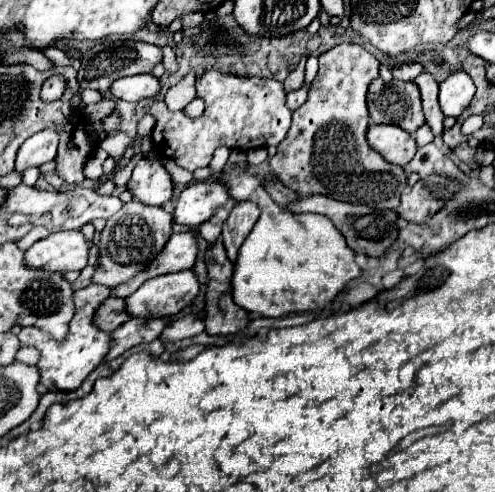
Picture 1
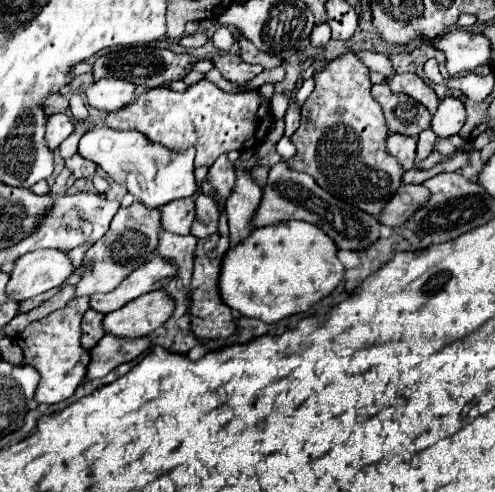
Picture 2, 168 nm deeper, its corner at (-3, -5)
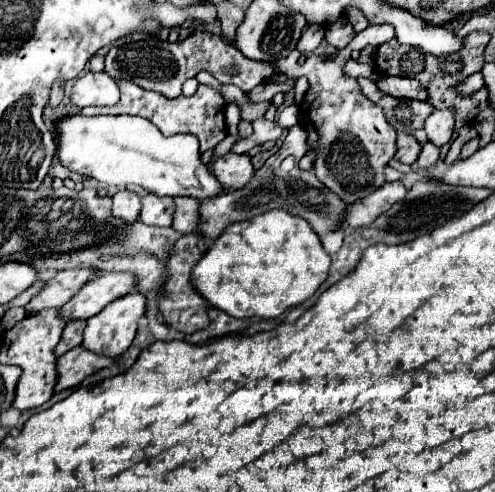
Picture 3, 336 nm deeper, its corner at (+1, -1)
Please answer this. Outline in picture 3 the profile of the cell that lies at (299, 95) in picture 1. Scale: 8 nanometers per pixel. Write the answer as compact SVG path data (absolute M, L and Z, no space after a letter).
M294 125L286 131L282 147L272 157L268 157L264 167L256 171L256 175L244 189L234 193L222 193L208 201L202 201L200 205L202 221L198 225L198 231L208 239L218 239L228 225L248 221L272 209L286 209L288 213L306 219L318 235L340 231L340 217L344 217L346 203L328 189L320 189L320 181L314 177L312 171L302 171L298 167L298 159L304 153L306 153L306 131L300 125Z

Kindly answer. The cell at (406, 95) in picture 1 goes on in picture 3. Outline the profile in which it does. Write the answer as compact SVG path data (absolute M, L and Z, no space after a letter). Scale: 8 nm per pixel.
M358 77L358 85L362 93L374 101L376 105L382 107L388 123L398 131L398 133L412 133L416 129L424 127L426 117L434 111L428 101L412 101L412 99L396 99L388 97L386 93L380 93L376 89L376 83L372 79L362 79Z

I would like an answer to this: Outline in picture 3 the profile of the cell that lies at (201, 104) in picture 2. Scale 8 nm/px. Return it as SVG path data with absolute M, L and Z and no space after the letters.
M118 81L120 85L120 101L112 107L84 107L82 113L84 115L140 115L148 121L152 121L164 135L176 135L176 133L192 133L198 137L200 141L200 153L212 149L214 145L218 145L224 139L224 121L222 121L222 109L224 109L224 97L208 87L208 85L200 85L198 91L190 97L174 97L168 99L156 91L146 91L140 89L138 85L130 83L130 81Z

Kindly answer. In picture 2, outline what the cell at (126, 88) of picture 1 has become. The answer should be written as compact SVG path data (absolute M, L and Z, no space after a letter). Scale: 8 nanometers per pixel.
M104 77L104 79L94 81L86 89L86 97L88 97L90 107L110 113L132 103L136 97L134 91L136 87L128 85L128 81L120 81L116 77Z

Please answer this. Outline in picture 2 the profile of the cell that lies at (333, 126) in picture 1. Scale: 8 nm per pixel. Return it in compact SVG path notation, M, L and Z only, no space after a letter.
M354 53L332 59L328 67L316 75L316 87L302 107L300 127L290 139L298 155L288 159L288 165L312 175L316 183L334 197L378 217L384 201L388 201L402 183L402 167L396 157L386 151L390 131L380 105L372 101L368 75L370 69Z

